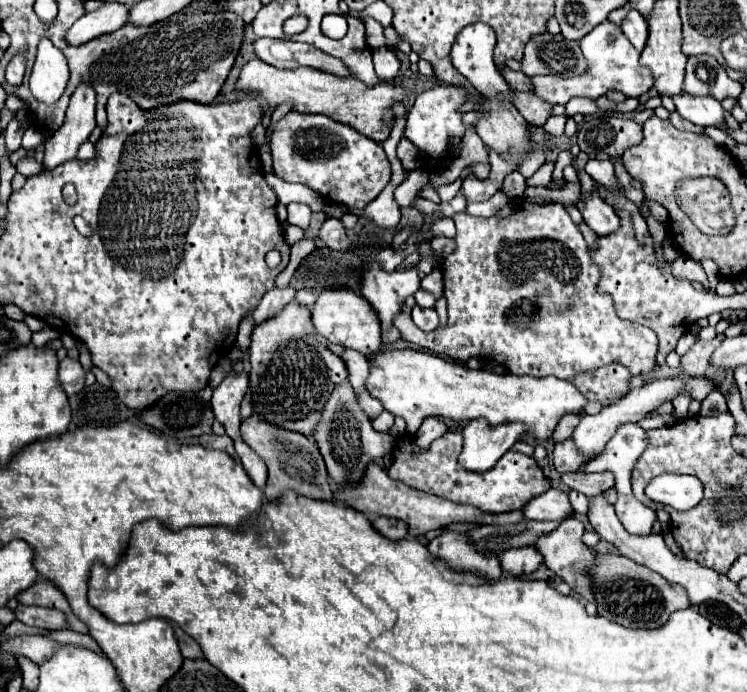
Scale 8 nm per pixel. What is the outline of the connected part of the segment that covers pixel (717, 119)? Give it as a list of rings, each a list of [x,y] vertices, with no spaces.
[[[680,94],[672,100],[676,104],[678,114],[696,126],[718,128],[720,124],[726,124],[726,110],[714,98],[692,98],[690,94]]]

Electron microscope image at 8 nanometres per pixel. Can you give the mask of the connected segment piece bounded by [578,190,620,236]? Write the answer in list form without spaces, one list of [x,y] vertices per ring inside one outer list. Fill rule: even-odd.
[[[594,190],[590,198],[578,200],[578,210],[584,216],[584,222],[598,234],[598,236],[610,236],[620,228],[620,218],[616,212],[598,196]]]

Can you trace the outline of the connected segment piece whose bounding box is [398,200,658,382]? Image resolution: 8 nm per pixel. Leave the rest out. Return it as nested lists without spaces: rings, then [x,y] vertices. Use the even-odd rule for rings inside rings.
[[[518,200],[518,202],[506,204],[492,218],[476,218],[476,216],[470,216],[466,212],[460,212],[460,214],[452,216],[452,218],[456,222],[456,236],[454,236],[456,248],[454,248],[452,254],[448,254],[442,260],[444,296],[446,296],[446,302],[448,302],[448,322],[446,322],[446,326],[442,330],[434,330],[434,332],[420,332],[420,330],[414,332],[412,326],[398,326],[398,330],[400,330],[400,334],[402,334],[402,338],[406,342],[414,342],[420,348],[428,348],[434,354],[444,354],[444,356],[448,356],[448,358],[452,358],[456,362],[462,362],[462,364],[466,364],[470,358],[484,360],[488,356],[488,358],[496,360],[498,364],[502,364],[512,374],[530,374],[530,376],[538,376],[538,378],[544,378],[544,376],[552,374],[552,376],[568,380],[568,382],[572,382],[574,376],[584,372],[584,370],[596,370],[596,368],[602,368],[602,366],[608,366],[608,364],[614,364],[614,362],[626,366],[632,376],[654,372],[656,354],[658,354],[658,338],[656,338],[656,334],[646,326],[640,326],[636,322],[628,322],[628,320],[618,318],[610,294],[598,292],[600,268],[592,260],[586,240],[582,238],[578,226],[572,222],[568,210],[562,204],[532,204],[532,202],[526,202],[526,200]]]

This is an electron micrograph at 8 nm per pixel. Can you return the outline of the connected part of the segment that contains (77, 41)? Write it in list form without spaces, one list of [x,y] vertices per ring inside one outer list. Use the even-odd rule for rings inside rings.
[[[102,4],[94,12],[80,16],[72,28],[66,32],[66,42],[70,46],[82,46],[92,38],[112,34],[116,28],[122,28],[128,20],[128,8],[124,4]]]

